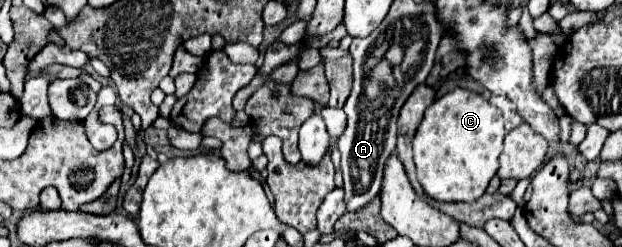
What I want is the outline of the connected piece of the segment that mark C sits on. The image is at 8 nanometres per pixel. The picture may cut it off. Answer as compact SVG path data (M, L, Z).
M456 88L440 100L436 100L424 114L422 124L414 136L414 162L418 168L418 182L424 188L424 194L436 202L476 202L488 188L490 180L498 172L498 156L502 154L504 142L504 118L498 108L494 108L478 92Z

